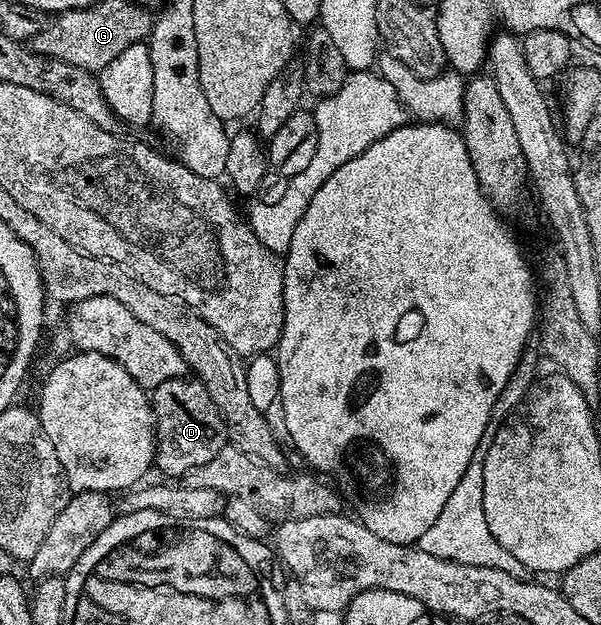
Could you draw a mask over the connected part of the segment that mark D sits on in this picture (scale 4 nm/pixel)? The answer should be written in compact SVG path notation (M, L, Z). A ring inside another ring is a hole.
M196 377L169 379L152 391L152 406L154 408L154 467L166 475L185 475L212 461L220 453L220 449L228 446L226 426L212 401L208 397L208 389Z

